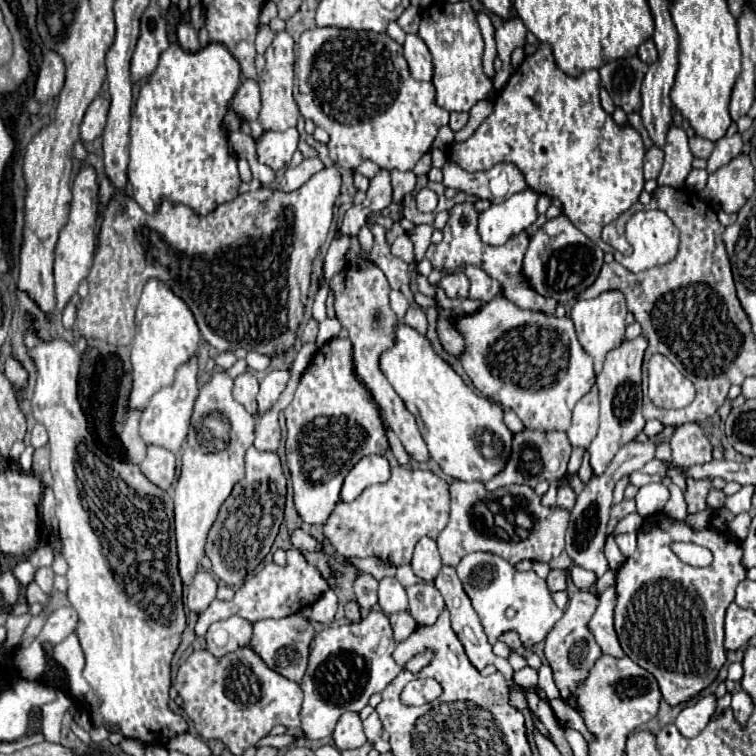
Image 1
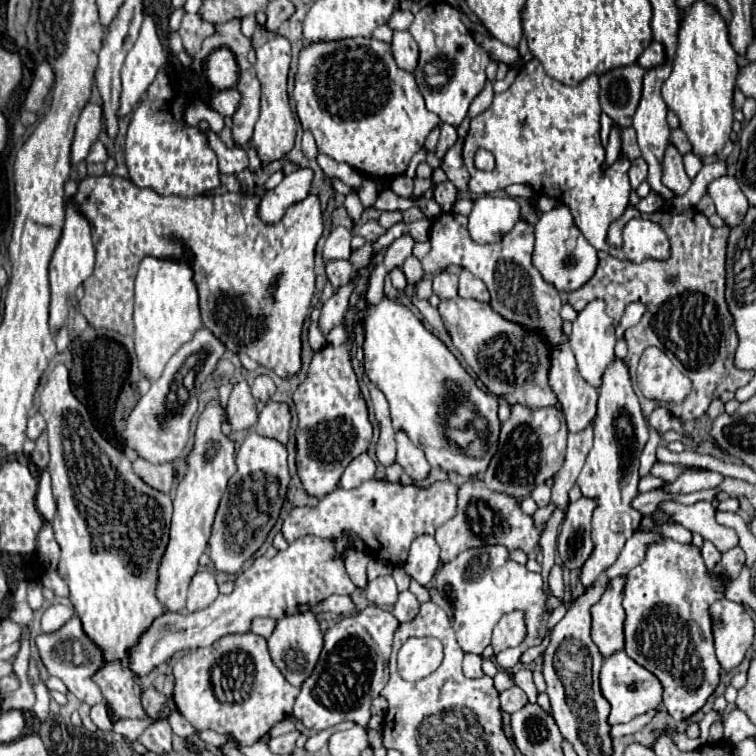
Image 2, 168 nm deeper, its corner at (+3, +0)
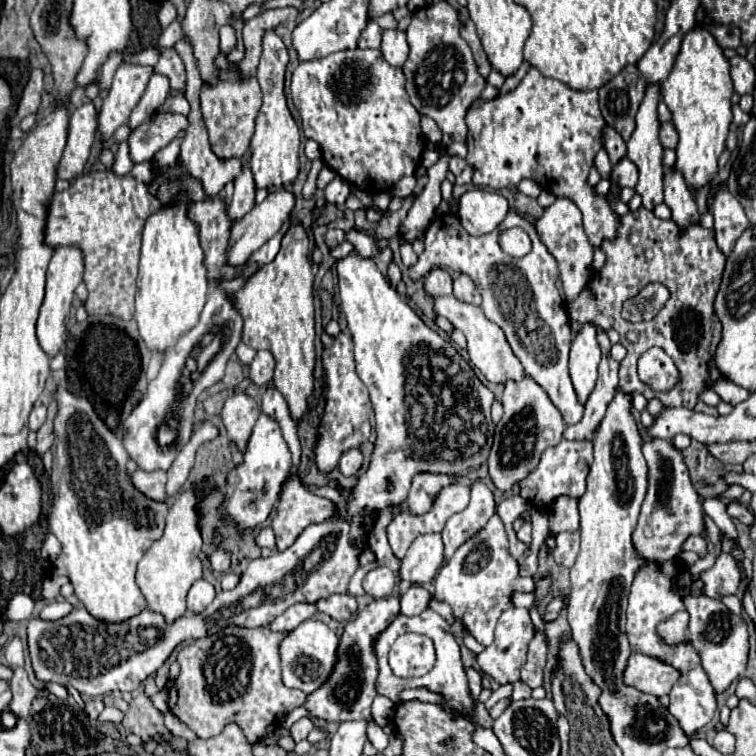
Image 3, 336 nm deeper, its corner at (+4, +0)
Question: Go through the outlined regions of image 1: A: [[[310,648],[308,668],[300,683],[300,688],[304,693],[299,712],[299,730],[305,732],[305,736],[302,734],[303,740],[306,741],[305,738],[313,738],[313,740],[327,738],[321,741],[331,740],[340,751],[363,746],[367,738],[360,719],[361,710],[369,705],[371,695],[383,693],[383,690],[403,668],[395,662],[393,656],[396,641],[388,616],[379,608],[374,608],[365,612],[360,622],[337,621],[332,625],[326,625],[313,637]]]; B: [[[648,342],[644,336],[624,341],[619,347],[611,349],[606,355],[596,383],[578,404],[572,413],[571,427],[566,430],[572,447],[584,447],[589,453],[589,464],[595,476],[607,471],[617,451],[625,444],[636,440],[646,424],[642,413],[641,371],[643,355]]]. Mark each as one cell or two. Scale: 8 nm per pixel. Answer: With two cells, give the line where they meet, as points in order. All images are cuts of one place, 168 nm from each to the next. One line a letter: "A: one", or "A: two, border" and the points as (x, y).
A: two, border (359, 713), (346, 711), (336, 722), (331, 733), (331, 739)
B: two, border (596, 383), (599, 402), (598, 426), (594, 438), (587, 449)

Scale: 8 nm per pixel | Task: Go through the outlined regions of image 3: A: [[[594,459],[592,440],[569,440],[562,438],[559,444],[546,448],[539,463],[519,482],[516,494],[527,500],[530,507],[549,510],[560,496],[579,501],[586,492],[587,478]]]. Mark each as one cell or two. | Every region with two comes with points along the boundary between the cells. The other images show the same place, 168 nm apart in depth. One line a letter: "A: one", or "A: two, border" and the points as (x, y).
A: one

